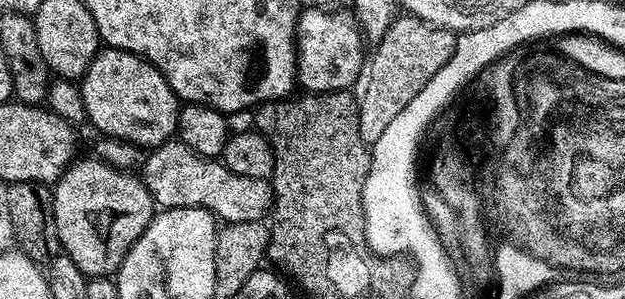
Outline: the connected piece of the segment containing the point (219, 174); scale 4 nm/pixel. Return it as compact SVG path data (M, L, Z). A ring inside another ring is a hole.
M178 139L156 145L148 152L141 170L141 180L160 210L181 207L207 209L223 223L262 221L271 211L273 194L270 180L237 175L223 166L222 160L197 155Z

